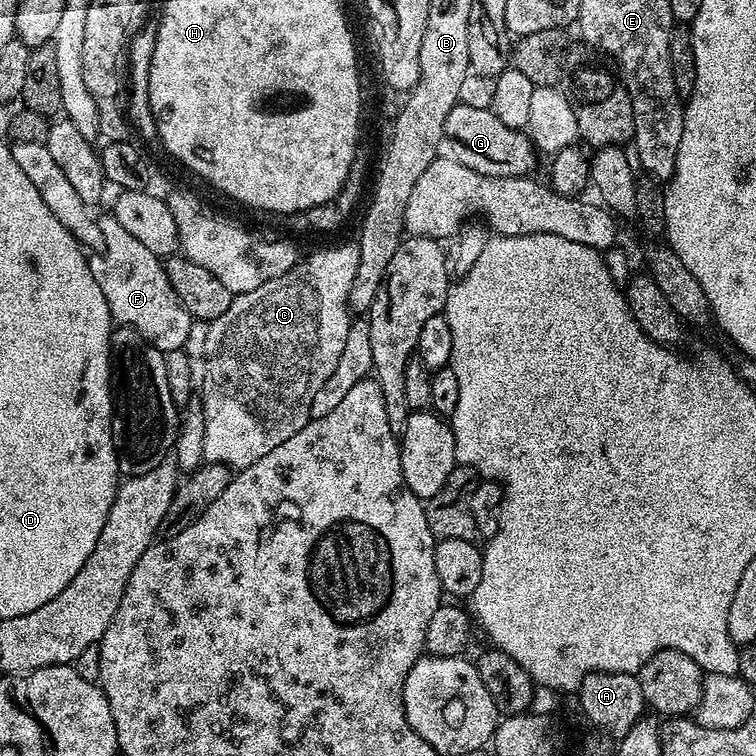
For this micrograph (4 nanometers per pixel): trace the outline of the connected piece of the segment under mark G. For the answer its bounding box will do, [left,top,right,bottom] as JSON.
[444,102,536,177]

